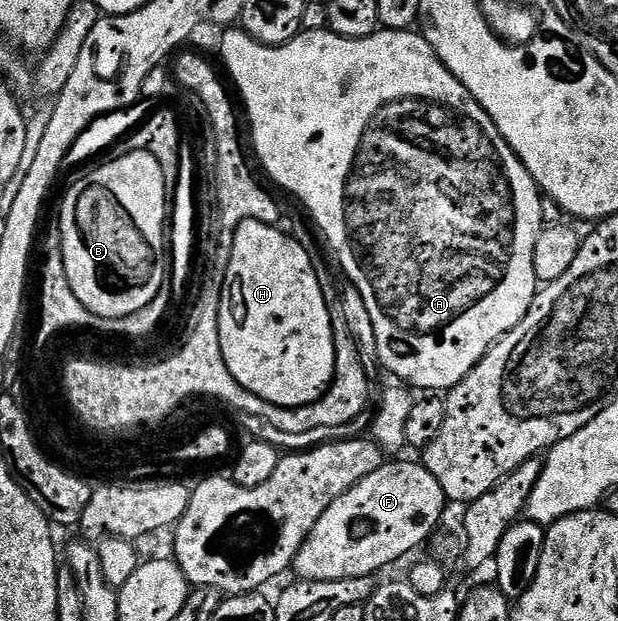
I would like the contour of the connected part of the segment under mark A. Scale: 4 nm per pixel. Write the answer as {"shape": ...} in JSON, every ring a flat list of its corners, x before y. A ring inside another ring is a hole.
{"shape":[[240,27,230,28,222,33,225,34,221,37,221,57,225,60,225,65,229,68,229,73,233,76,233,81,237,84,237,89,241,92,242,99,245,100,245,109,249,112,249,121,253,124,253,149,257,152,257,157,261,161,267,160,268,157,273,157,274,163,277,164,277,170,273,173,274,179,287,192,294,193,305,204,306,211,313,216,314,222,312,221,312,224,314,226,317,224,321,228,321,233,329,240,329,245,333,248,333,253,337,256,337,261,341,264,342,271,353,280,354,287,361,293,361,301,365,304,366,311,369,312,369,321,373,324,374,335,377,336,377,357,381,360,382,367,387,372,394,373,397,376,394,378,398,382,404,383,414,390,441,391,437,389,442,389,442,391,448,391,454,389,484,359,485,352,505,333,511,333,515,326,525,318,533,302,533,297,539,288,535,267,533,266,533,252,535,251,535,243,539,239,543,228,543,220,541,221,541,201,543,202,543,197,534,183,532,175,525,170,525,165,522,161,513,154,511,146,503,139,503,135,497,130,493,120,485,113,484,105,480,105,469,94,467,87,463,87,460,79,437,58,431,43,427,43,427,39,422,37,420,32,408,29,381,29,376,33,372,33,370,37,341,37,328,28,322,27,322,29,313,29,310,33,302,31,291,38,286,45,262,45,261,42,255,40,254,37,250,37]]}

